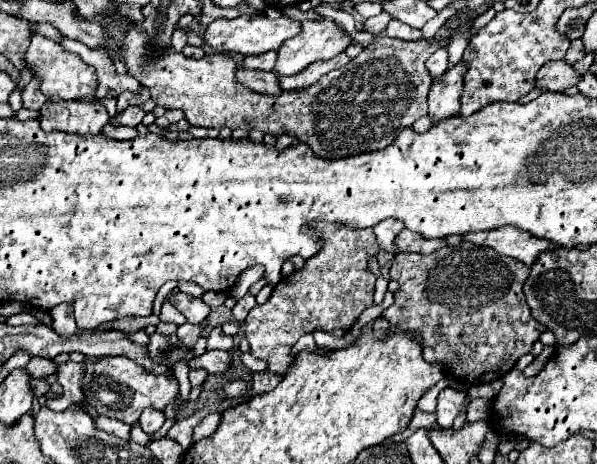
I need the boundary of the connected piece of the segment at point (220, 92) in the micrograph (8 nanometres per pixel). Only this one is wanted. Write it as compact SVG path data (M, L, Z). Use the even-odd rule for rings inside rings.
M139 26L133 28L129 40L125 40L125 64L127 72L149 88L151 98L159 106L183 110L191 126L261 130L275 136L291 134L299 142L309 144L319 156L345 158L389 146L401 128L411 126L427 114L431 76L425 68L425 60L435 50L447 48L449 42L451 36L417 42L385 36L365 46L345 68L329 72L317 84L275 96L257 94L241 86L233 78L233 58L221 52L193 60L171 48L169 56L161 56L161 60L155 60L149 68L141 68L145 58L145 32L141 32Z

